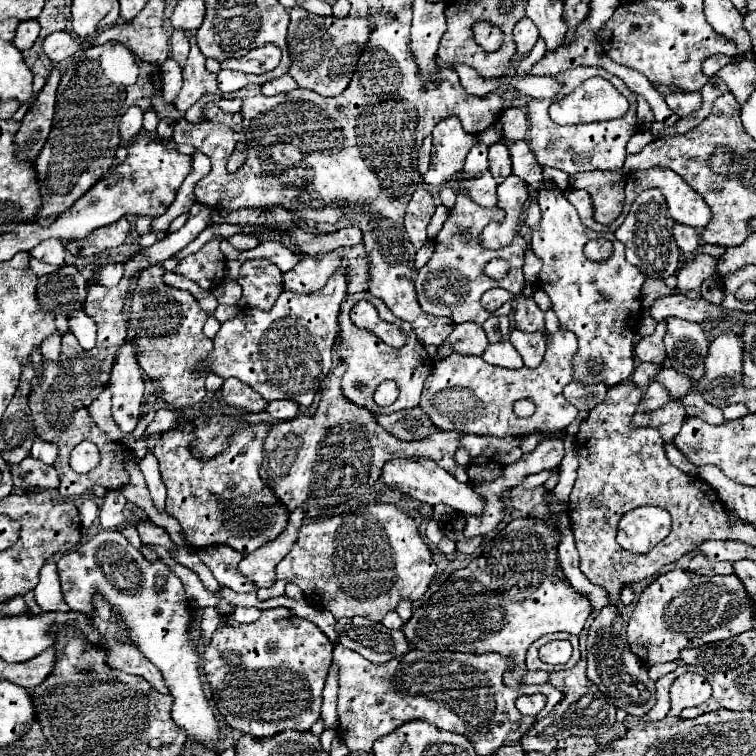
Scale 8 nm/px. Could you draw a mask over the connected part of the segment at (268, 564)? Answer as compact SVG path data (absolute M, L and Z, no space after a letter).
M298 508L290 514L290 520L288 520L288 526L284 528L284 532L276 540L266 542L256 552L244 556L244 560L238 564L238 570L244 576L248 576L250 580L254 580L256 586L272 586L274 568L294 546L302 522L304 522L304 508Z

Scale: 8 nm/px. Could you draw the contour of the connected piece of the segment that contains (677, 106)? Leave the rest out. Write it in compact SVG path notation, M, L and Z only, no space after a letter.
M676 92L676 94L668 94L666 96L666 104L668 104L668 108L676 116L684 118L684 116L690 116L690 114L700 110L702 94L700 92Z

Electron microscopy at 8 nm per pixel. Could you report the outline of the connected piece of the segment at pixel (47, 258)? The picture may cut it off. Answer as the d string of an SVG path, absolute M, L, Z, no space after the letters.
M44 240L36 248L32 248L30 254L36 260L42 260L46 264L62 266L64 264L64 256L66 256L66 248L64 248L64 244L60 240Z

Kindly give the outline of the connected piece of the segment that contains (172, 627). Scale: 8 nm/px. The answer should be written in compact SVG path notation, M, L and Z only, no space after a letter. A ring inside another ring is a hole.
M118 530L98 532L88 542L78 544L76 550L64 554L58 560L58 574L64 600L72 610L92 614L96 592L110 602L112 610L118 612L126 624L130 642L160 668L170 696L174 698L172 720L196 742L210 748L216 746L220 740L220 726L202 688L198 672L200 654L190 636L190 600L186 598L180 578L162 562L150 564ZM156 576L166 578L166 584L160 590L156 588Z

